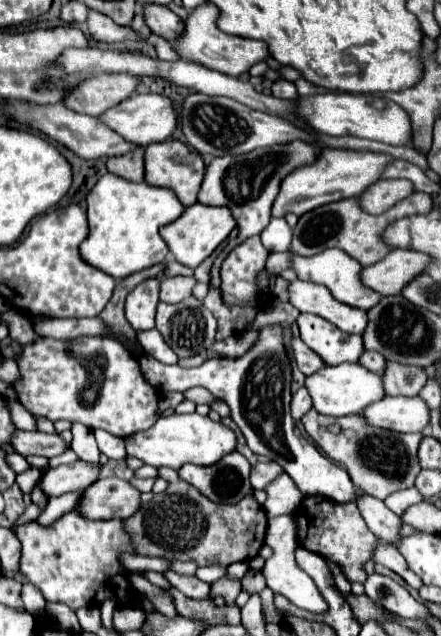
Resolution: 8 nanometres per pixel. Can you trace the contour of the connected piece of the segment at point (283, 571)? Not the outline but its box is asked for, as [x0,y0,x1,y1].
[262,515,328,613]

